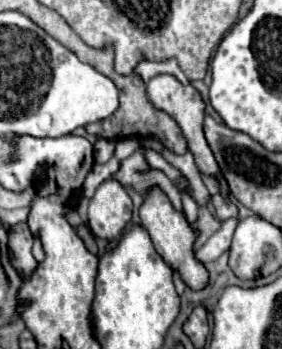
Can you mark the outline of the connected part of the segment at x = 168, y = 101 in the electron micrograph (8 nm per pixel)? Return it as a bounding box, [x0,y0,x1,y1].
[146,75,230,197]

